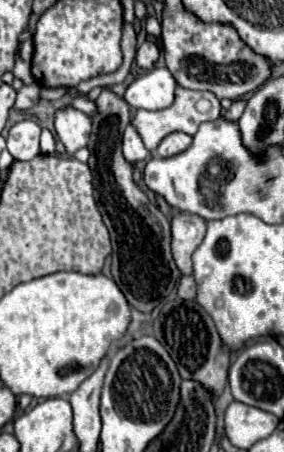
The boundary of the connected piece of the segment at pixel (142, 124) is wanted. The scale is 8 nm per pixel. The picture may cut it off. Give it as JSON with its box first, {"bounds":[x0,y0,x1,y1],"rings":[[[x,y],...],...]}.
{"bounds":[132,87,222,151],"rings":[[[178,87],[176,89],[176,99],[170,107],[162,109],[162,111],[136,111],[132,115],[132,125],[138,129],[144,145],[154,151],[158,147],[158,143],[174,133],[174,131],[182,131],[182,133],[188,133],[188,135],[194,135],[198,131],[198,125],[204,123],[204,121],[212,121],[212,119],[218,119],[222,115],[222,105],[220,105],[220,99],[216,95],[212,95],[210,91],[192,91],[192,89],[184,89],[184,87]]]}

